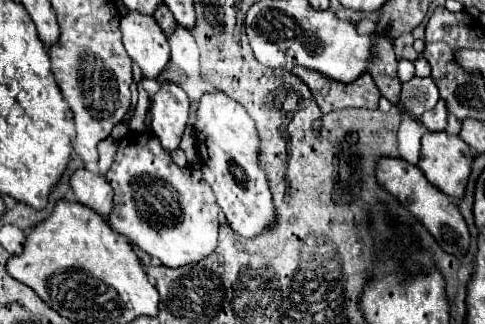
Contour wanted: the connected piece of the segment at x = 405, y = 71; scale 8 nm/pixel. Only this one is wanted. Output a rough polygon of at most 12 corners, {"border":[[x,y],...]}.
{"border":[[399,61],[397,75],[401,81],[409,81],[415,75],[413,63]]}

